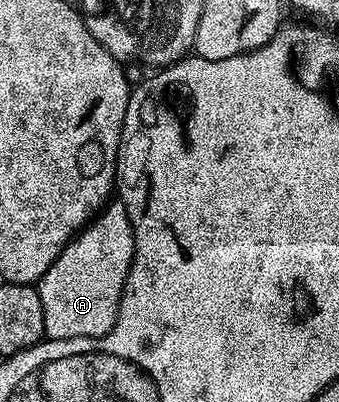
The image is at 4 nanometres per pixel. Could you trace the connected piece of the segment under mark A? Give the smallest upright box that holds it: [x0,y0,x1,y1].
[36,200,135,340]

